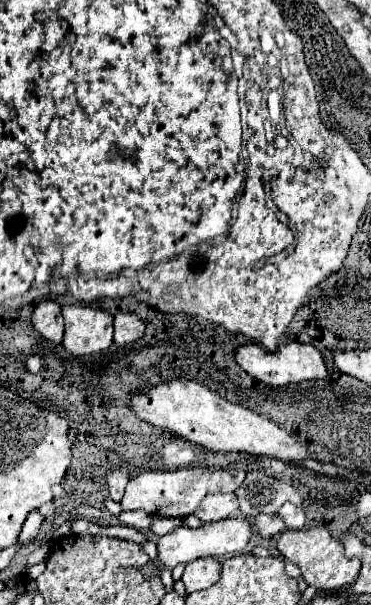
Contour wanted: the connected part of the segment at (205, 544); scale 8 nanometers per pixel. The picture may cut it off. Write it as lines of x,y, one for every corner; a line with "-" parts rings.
246,517
240,519
224,519
224,521
212,521
206,523
200,529
188,529
188,527
178,527
172,533
166,533
160,537
158,541
158,551
160,551
160,559
152,561
148,567
144,567
144,575
152,577
156,573
162,571
162,567
170,567
174,569
178,563
190,563
198,557
230,557
230,555
240,555
244,551
244,547
250,543
252,539
252,523

